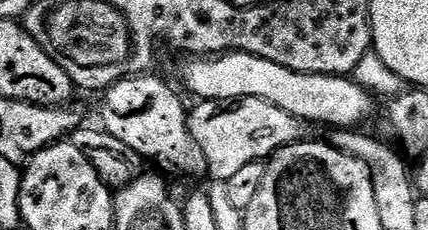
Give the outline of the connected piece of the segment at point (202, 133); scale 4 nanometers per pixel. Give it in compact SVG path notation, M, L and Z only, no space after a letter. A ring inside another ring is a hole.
M241 98L233 102L200 101L199 106L190 107L187 127L197 140L197 148L205 156L207 174L216 182L226 182L245 164L270 159L282 146L308 137L308 127L299 118L281 112L277 104L269 104L256 98Z

